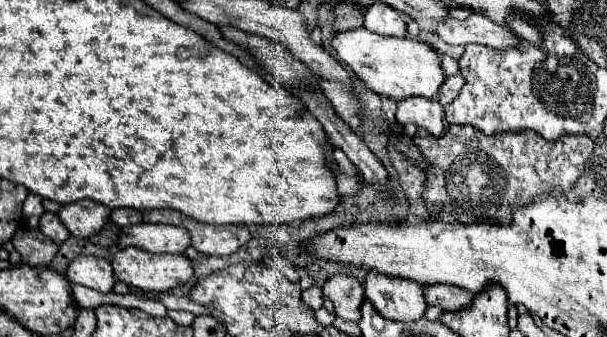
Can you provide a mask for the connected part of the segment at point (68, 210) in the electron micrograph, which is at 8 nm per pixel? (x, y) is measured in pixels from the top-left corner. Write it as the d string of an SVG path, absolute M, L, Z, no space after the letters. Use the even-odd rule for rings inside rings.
M82 201L82 203L64 205L58 217L74 237L92 237L108 225L110 209L102 207L100 203Z

